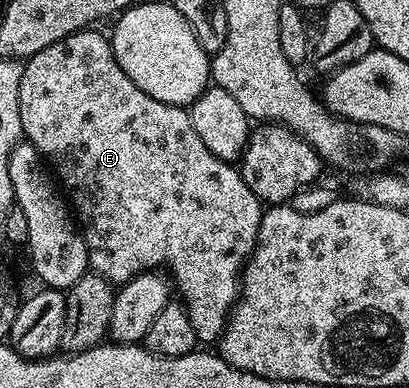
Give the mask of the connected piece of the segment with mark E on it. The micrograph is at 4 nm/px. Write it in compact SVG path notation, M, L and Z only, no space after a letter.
M98 29L72 33L48 45L48 49L40 49L40 53L36 53L31 59L25 60L18 90L20 125L25 142L31 143L36 148L39 155L52 168L57 182L68 192L69 206L80 224L82 238L85 239L86 248L88 248L89 270L102 275L109 283L121 285L142 271L165 269L177 294L178 291L182 294L181 302L192 321L192 329L196 333L199 344L217 344L222 337L222 330L226 327L226 320L230 318L230 310L234 308L242 290L242 269L246 266L246 261L254 252L255 247L258 246L258 230L262 224L264 205L258 200L256 193L252 193L252 189L244 185L241 170L234 163L225 163L223 159L216 157L216 153L212 153L212 149L208 149L208 145L200 141L196 129L192 129L189 110L186 107L174 107L171 103L161 103L156 101L156 97L144 93L144 89L135 85L128 77L128 73L120 69L114 50L110 47L109 38L94 30Z

